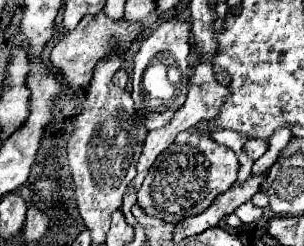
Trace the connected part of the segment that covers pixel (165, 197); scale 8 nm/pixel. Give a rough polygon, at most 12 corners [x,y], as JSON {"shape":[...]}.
{"shape":[[187,129],[137,193],[177,225],[235,183],[239,159]]}

